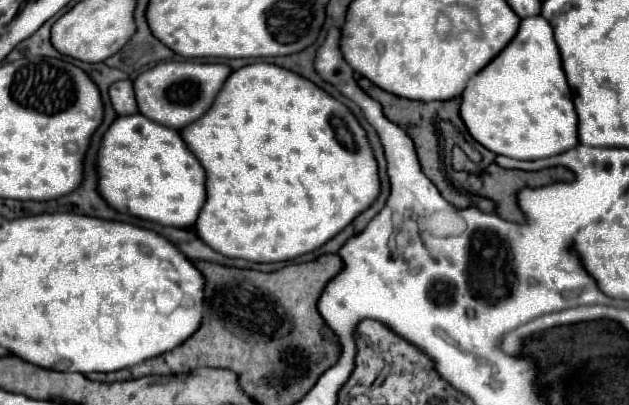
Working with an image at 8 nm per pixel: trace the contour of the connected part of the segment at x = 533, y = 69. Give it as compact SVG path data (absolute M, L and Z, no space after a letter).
M530 16L520 22L518 34L504 52L470 80L460 114L474 140L508 158L550 158L580 144L572 92L548 20Z

